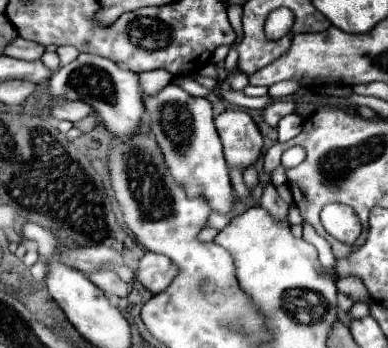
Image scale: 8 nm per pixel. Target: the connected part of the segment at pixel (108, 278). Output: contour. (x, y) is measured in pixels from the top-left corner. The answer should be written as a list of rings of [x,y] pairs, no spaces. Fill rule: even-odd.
[[[95,271],[95,273],[89,273],[87,277],[107,295],[113,295],[113,297],[127,297],[129,295],[129,287],[111,271]]]

